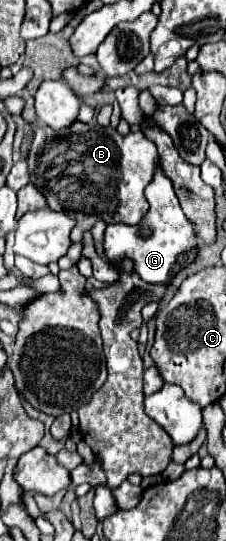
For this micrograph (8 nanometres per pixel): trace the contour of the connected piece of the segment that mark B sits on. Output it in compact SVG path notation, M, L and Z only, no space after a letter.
M74 122L70 128L64 128L60 132L48 126L40 126L34 128L34 142L26 160L32 184L44 194L48 208L64 212L76 220L76 226L70 236L72 242L82 240L82 234L90 230L98 220L104 220L108 224L118 224L118 222L138 224L148 212L148 200L144 196L144 188L152 182L156 174L158 152L156 144L150 142L142 132L130 132L126 136L120 136L110 126L104 128L98 124L82 124L82 122Z

